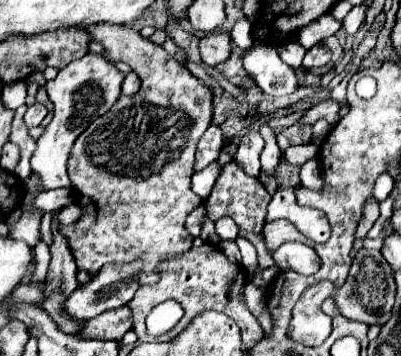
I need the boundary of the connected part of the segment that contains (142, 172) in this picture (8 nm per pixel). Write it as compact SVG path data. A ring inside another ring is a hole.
M88 25L84 29L92 41L106 49L106 55L114 61L124 61L142 79L142 87L136 95L122 95L116 105L104 117L98 117L76 139L70 159L68 177L78 191L78 205L86 215L74 225L62 225L78 269L86 269L90 275L98 273L102 265L112 261L130 261L144 257L144 271L140 275L142 285L160 281L156 267L164 259L184 255L192 247L192 235L184 229L184 219L202 203L202 199L190 189L190 175L194 165L196 143L212 121L212 89L194 77L186 65L178 63L166 49L144 39L138 31L126 25Z

